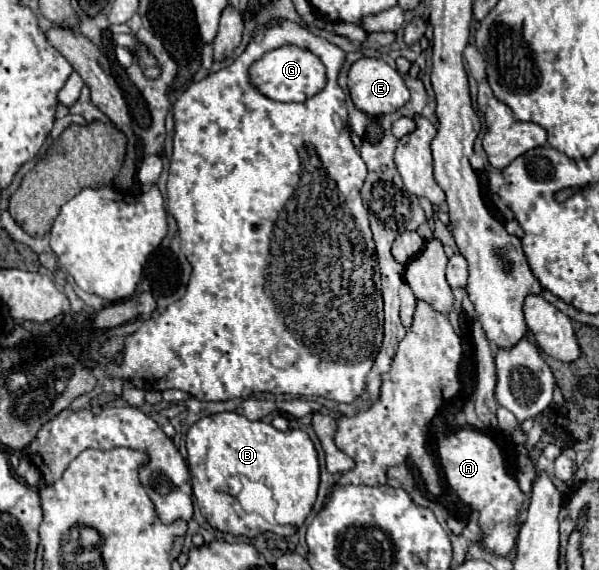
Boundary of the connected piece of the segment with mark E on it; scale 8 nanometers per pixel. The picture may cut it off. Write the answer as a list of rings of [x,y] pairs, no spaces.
[[[361,57],[361,59],[357,59],[349,69],[347,85],[349,85],[349,93],[351,93],[351,99],[357,105],[357,109],[361,109],[363,113],[367,113],[371,117],[393,113],[409,101],[409,89],[405,85],[403,77],[399,75],[399,71],[389,67],[379,57]]]

